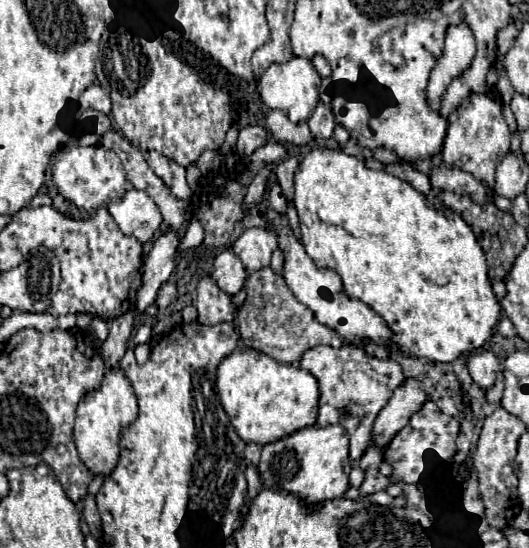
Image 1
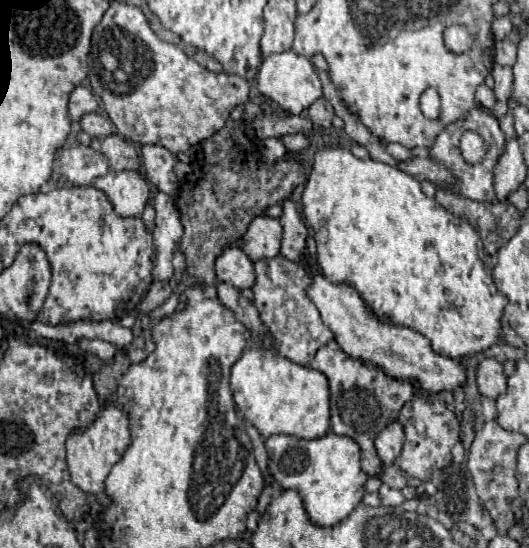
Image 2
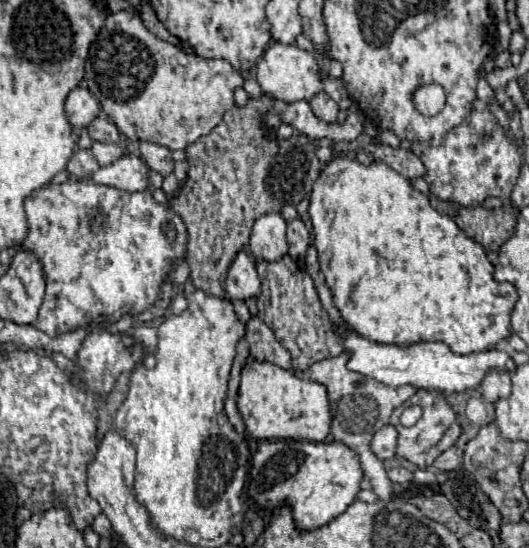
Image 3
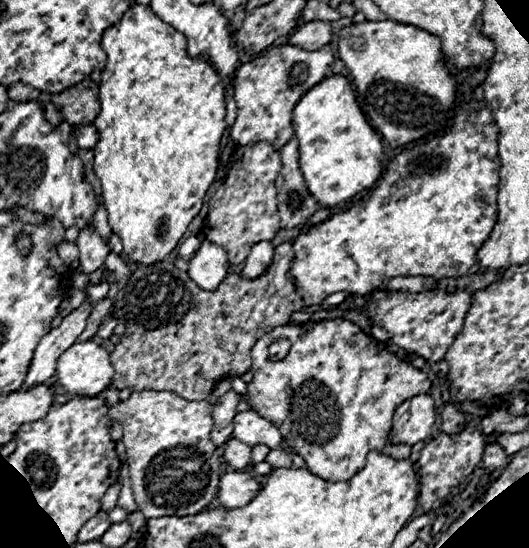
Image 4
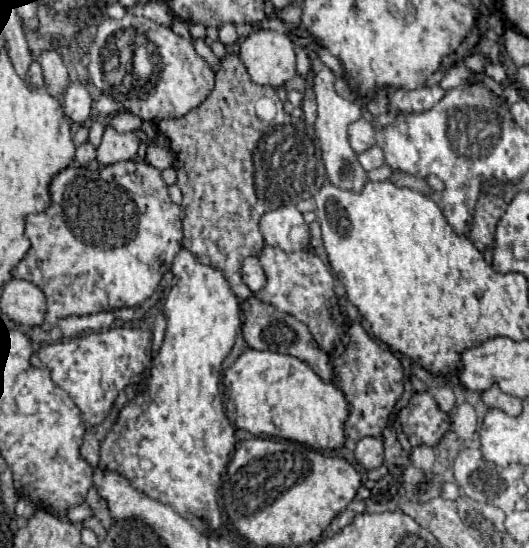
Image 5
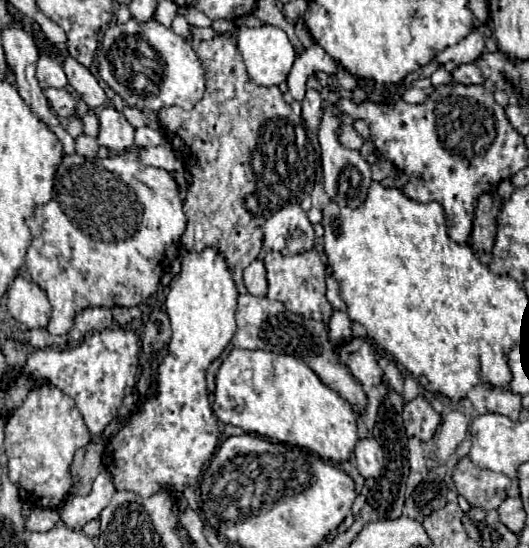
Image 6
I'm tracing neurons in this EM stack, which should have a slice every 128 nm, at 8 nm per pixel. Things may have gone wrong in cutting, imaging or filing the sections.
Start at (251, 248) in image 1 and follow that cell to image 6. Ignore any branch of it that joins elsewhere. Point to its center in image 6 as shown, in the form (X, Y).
(288, 231)

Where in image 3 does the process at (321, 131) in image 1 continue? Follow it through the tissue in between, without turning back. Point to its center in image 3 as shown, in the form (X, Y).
(324, 107)

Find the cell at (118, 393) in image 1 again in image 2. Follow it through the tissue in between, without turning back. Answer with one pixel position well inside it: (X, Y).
(92, 453)

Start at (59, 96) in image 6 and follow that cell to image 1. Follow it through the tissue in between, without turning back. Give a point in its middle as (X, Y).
(95, 98)

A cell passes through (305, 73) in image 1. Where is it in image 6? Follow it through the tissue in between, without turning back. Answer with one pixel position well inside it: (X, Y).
(269, 54)

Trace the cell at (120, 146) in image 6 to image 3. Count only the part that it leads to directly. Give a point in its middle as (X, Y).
(131, 174)

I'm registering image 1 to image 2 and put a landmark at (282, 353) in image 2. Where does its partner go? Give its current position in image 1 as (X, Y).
(272, 356)

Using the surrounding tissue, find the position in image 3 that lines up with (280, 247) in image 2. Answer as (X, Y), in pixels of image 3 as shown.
(280, 253)

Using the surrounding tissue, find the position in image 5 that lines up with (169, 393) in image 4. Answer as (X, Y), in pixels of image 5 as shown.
(202, 114)

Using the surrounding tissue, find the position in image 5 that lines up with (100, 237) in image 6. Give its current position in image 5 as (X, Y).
(101, 242)

